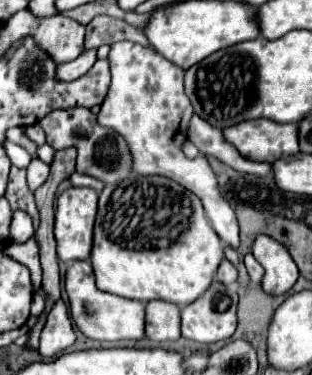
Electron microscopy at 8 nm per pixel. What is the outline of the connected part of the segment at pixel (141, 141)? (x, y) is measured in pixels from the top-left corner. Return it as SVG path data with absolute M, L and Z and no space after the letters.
M121 41L111 45L109 51L111 65L111 85L101 111L97 115L99 125L115 129L131 149L131 171L137 175L163 175L187 191L195 193L205 207L205 215L211 227L217 231L221 241L231 247L239 247L239 225L231 205L219 193L215 173L205 157L187 159L183 153L183 143L187 141L187 125L193 117L191 101L183 91L183 69L167 61L157 51L143 47L139 43Z

